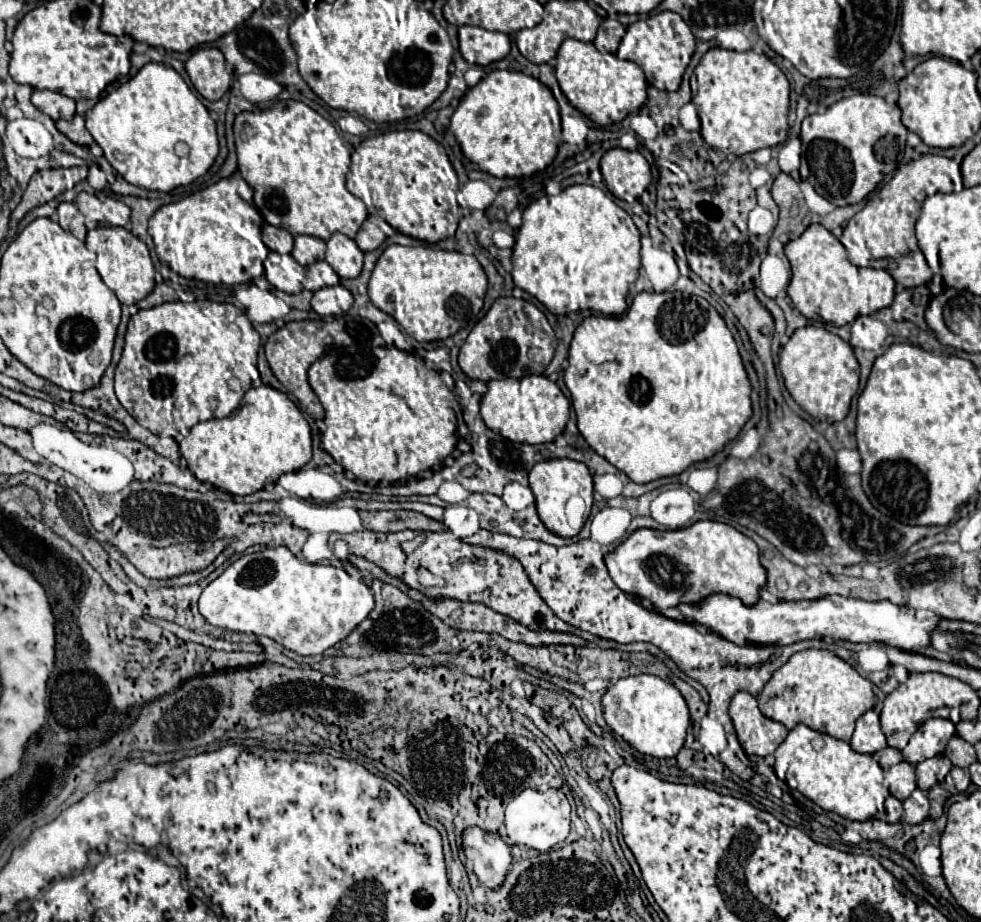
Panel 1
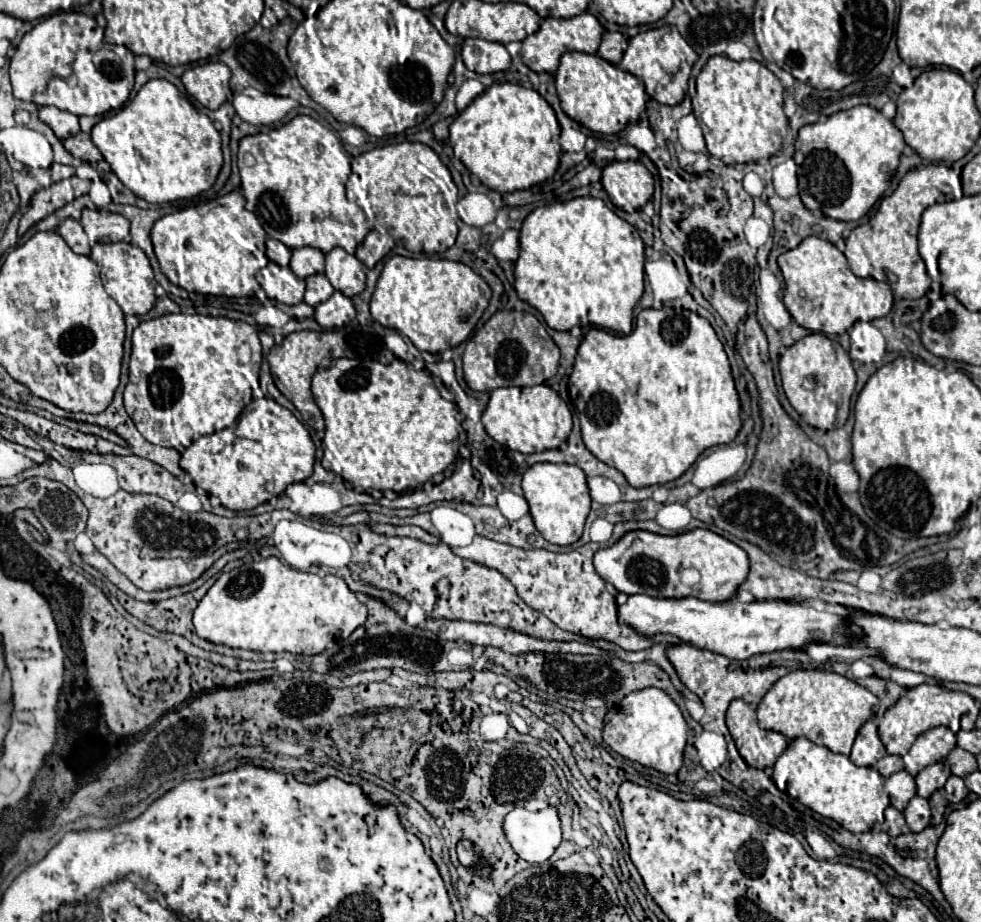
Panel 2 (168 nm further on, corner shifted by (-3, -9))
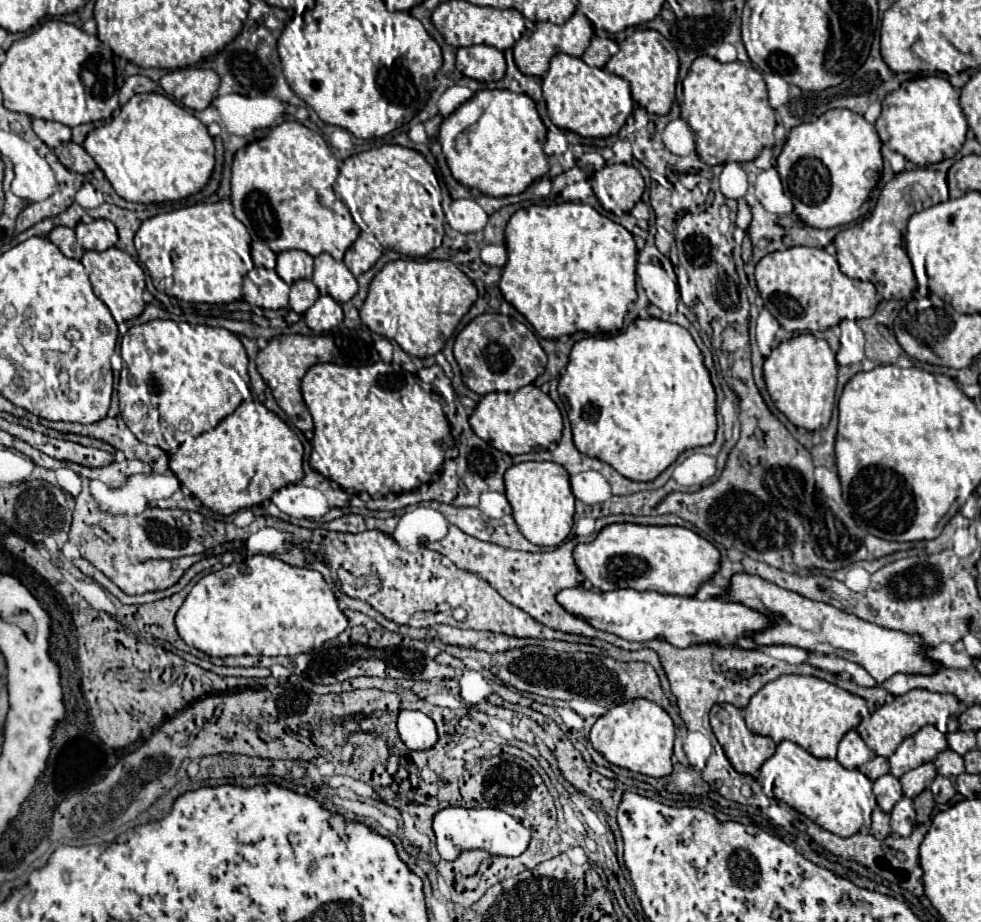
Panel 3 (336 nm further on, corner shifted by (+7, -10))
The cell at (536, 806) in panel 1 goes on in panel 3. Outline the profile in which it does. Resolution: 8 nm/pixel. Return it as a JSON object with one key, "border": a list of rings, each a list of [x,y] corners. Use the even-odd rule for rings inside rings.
{"border":[[[444,808],[432,818],[432,830],[436,836],[436,848],[438,854],[452,862],[456,860],[462,852],[468,850],[486,850],[488,854],[494,856],[520,856],[530,842],[530,830],[524,828],[520,822],[516,822],[510,814],[488,808],[488,810],[478,810],[478,808]]]}

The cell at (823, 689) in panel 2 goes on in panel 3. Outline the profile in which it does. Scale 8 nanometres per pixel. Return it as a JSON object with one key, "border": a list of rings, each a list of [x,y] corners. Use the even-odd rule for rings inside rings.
{"border":[[[780,676],[754,694],[744,708],[748,730],[772,738],[776,744],[790,740],[816,758],[836,758],[842,736],[862,720],[860,710],[868,710],[866,700],[858,698],[836,684],[814,676]]]}

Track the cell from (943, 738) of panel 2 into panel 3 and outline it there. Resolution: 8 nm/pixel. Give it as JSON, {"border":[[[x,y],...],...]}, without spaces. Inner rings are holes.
{"border":[[[924,726],[922,730],[918,730],[910,738],[906,738],[898,746],[898,750],[888,758],[890,774],[900,778],[908,770],[912,770],[924,762],[932,762],[938,756],[938,752],[942,752],[946,748],[948,748],[946,736],[942,732],[938,732],[936,726]]]}

